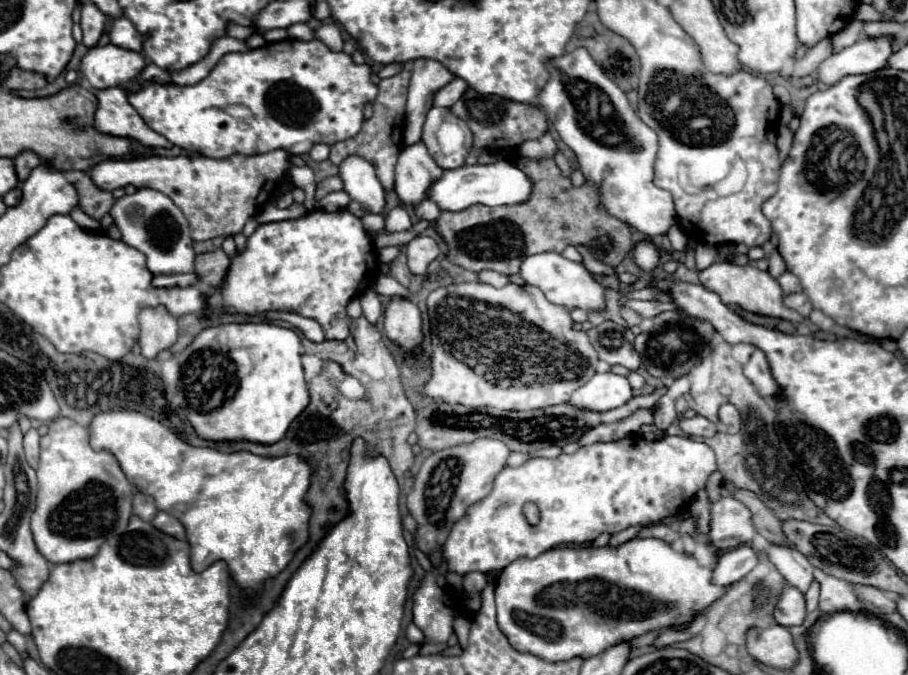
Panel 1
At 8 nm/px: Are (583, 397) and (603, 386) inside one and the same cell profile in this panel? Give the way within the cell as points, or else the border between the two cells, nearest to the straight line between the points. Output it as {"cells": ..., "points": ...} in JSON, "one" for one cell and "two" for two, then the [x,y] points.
{"cells":"one","points":[[593,394]]}

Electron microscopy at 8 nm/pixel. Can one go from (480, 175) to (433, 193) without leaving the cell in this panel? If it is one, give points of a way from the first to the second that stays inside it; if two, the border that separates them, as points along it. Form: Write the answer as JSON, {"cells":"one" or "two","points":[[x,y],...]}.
{"cells":"one","points":[[468,190]]}

